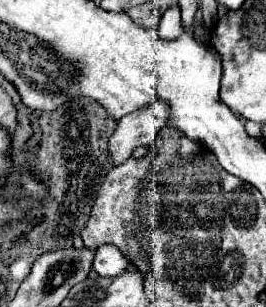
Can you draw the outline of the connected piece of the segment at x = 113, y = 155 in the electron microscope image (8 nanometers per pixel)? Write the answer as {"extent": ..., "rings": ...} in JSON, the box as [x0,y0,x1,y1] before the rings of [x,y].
{"extent":[109,100,167,164],"rings":[[[153,100],[147,108],[139,108],[139,112],[131,112],[117,122],[117,128],[109,142],[109,158],[113,164],[125,162],[137,146],[151,144],[161,128],[167,126],[167,102]]]}

